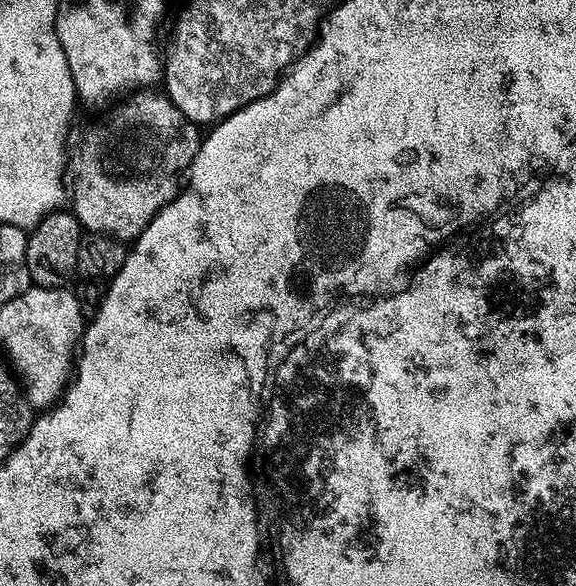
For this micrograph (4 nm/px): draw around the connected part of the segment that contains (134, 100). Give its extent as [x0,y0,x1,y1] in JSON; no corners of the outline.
[67,88,202,240]

